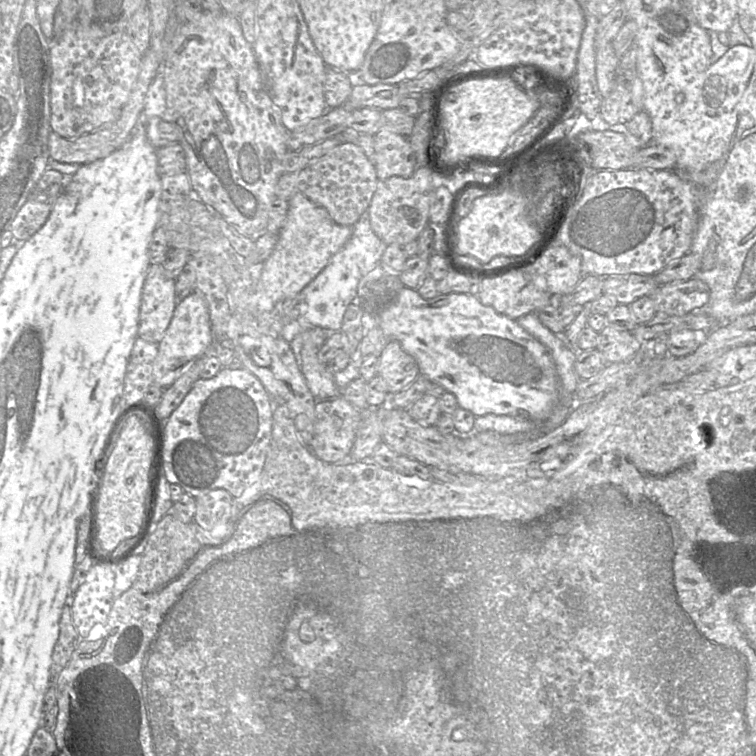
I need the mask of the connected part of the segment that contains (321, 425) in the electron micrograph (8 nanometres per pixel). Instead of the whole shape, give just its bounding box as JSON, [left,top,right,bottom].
[310,394,363,463]

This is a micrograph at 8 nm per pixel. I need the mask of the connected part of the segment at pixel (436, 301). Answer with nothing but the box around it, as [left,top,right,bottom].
[377,287,560,422]

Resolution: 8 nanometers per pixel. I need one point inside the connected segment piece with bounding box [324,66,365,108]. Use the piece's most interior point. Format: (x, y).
(338, 84)

